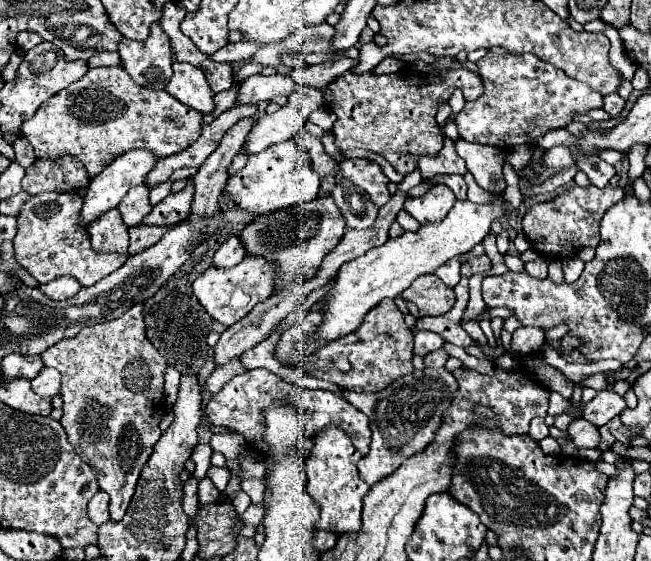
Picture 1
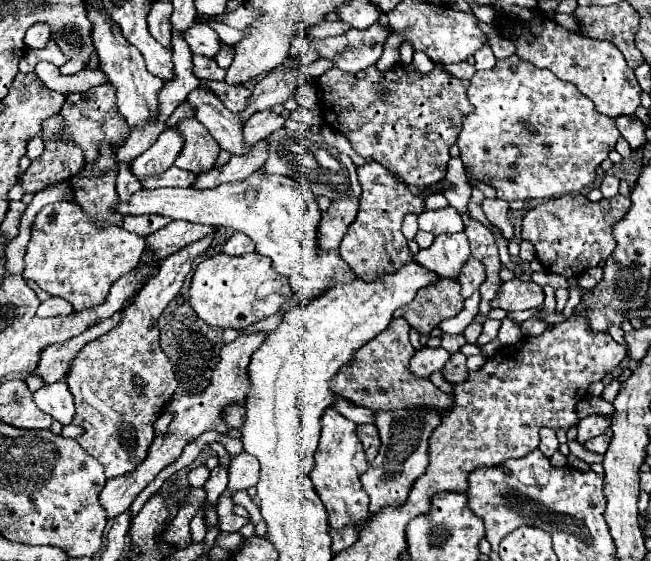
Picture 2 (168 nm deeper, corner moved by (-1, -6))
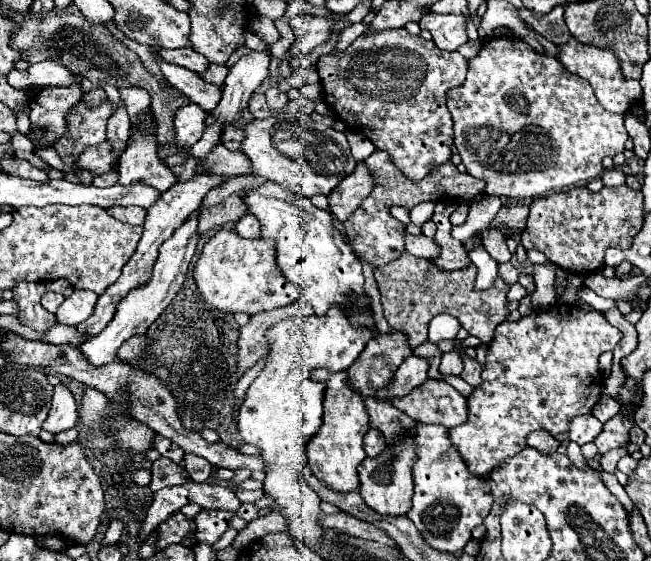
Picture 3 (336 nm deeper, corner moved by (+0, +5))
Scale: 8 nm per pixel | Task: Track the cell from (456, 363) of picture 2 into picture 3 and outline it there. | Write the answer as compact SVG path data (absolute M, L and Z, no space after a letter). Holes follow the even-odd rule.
M464 356L462 362L464 362L464 370L462 370L460 378L466 380L470 386L478 386L478 384L482 382L482 380L480 380L480 372L482 372L482 368L480 368L478 360L476 360L476 358L470 358L470 356Z

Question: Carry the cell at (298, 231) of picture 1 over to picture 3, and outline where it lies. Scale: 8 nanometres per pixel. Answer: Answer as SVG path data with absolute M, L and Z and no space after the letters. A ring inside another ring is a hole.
M360 162L358 168L346 176L328 196L328 212L338 220L346 222L350 214L362 204L362 200L370 194L374 182L368 168Z

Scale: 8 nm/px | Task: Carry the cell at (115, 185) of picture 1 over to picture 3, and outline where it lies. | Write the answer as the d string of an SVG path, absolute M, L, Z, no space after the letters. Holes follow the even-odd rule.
M186 104L178 108L174 116L174 146L176 148L192 148L204 132L206 112L198 104Z

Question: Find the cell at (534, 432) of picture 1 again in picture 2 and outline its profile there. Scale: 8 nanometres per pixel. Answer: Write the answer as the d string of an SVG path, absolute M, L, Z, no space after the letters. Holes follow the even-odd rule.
M543 429L543 431L541 431L541 443L539 443L541 453L547 455L547 457L551 457L551 455L557 451L557 447L559 447L559 441L557 441L557 437L555 437L555 431Z

